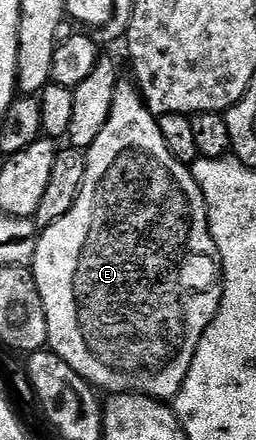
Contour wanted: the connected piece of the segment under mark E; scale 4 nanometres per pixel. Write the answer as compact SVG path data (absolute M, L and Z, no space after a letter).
M129 78L122 79L115 90L115 102L111 104L111 118L107 118L107 126L103 126L99 138L95 138L93 145L85 152L87 174L83 178L79 198L75 198L75 206L71 206L59 222L40 229L31 271L47 314L48 347L56 356L63 358L63 362L88 380L94 389L106 388L109 394L136 392L139 396L152 396L154 400L169 402L179 394L187 378L187 370L191 370L191 362L199 350L199 342L219 310L225 280L221 277L221 257L217 254L209 229L209 207L205 204L205 195L195 182L190 165L179 162L175 154L167 150L167 142L163 142L157 122L158 117L145 104L136 83Z

